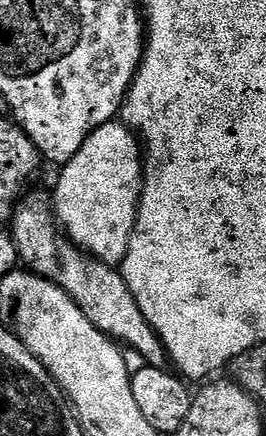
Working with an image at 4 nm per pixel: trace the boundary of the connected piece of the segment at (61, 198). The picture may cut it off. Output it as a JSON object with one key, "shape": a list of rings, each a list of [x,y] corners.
{"shape":[[[121,122],[99,126],[79,146],[79,154],[60,165],[51,207],[66,235],[82,251],[103,264],[121,266],[137,224],[143,179],[143,145],[136,132]]]}

